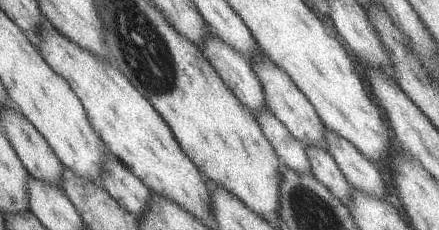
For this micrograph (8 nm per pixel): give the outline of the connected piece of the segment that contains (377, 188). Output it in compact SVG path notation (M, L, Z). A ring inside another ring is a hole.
M330 129L325 130L325 146L352 187L382 199L388 181L383 182L380 170L371 160Z

